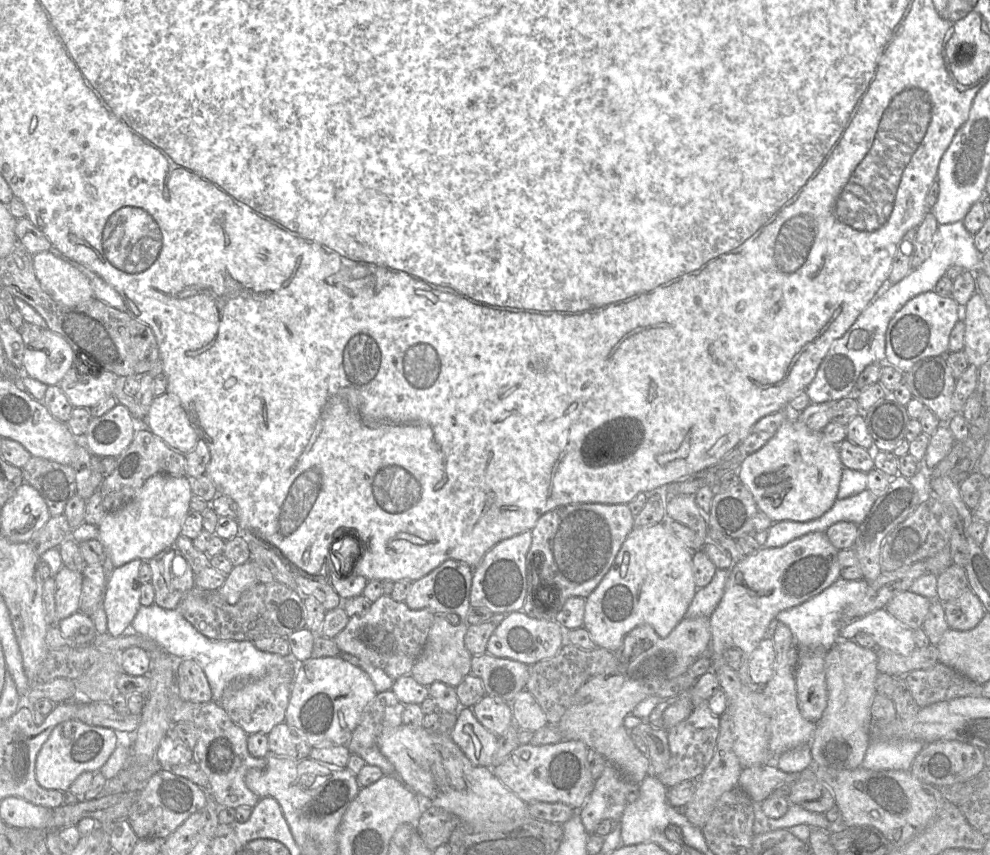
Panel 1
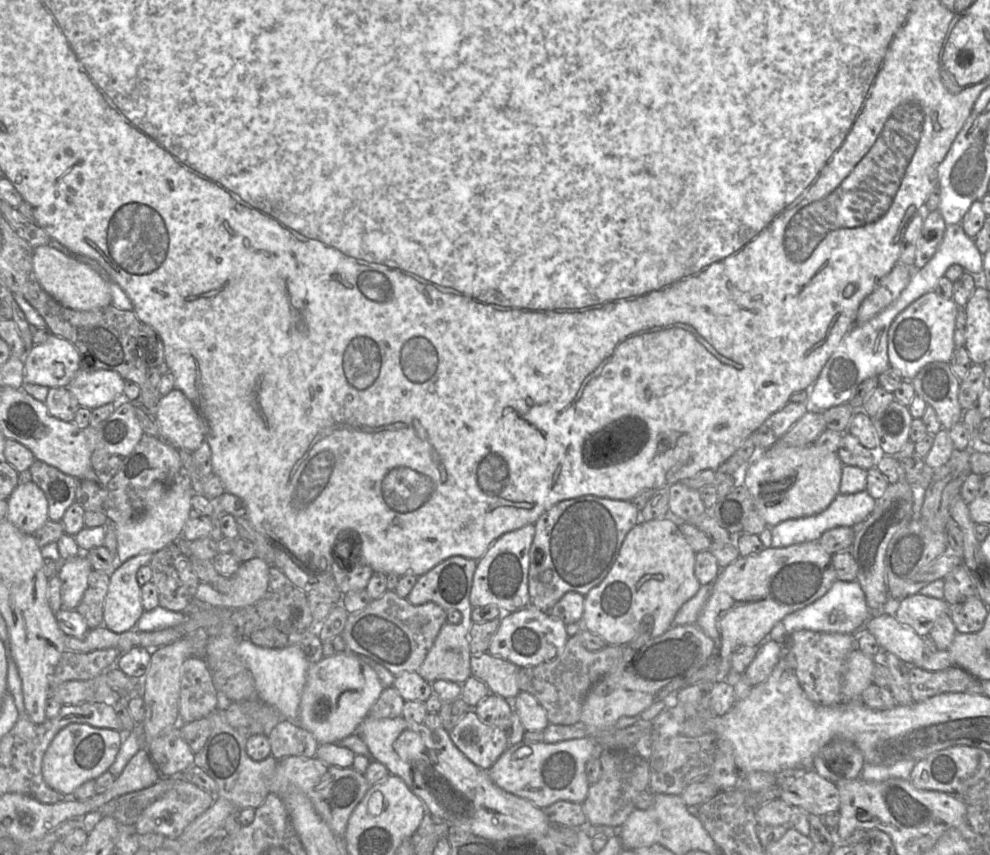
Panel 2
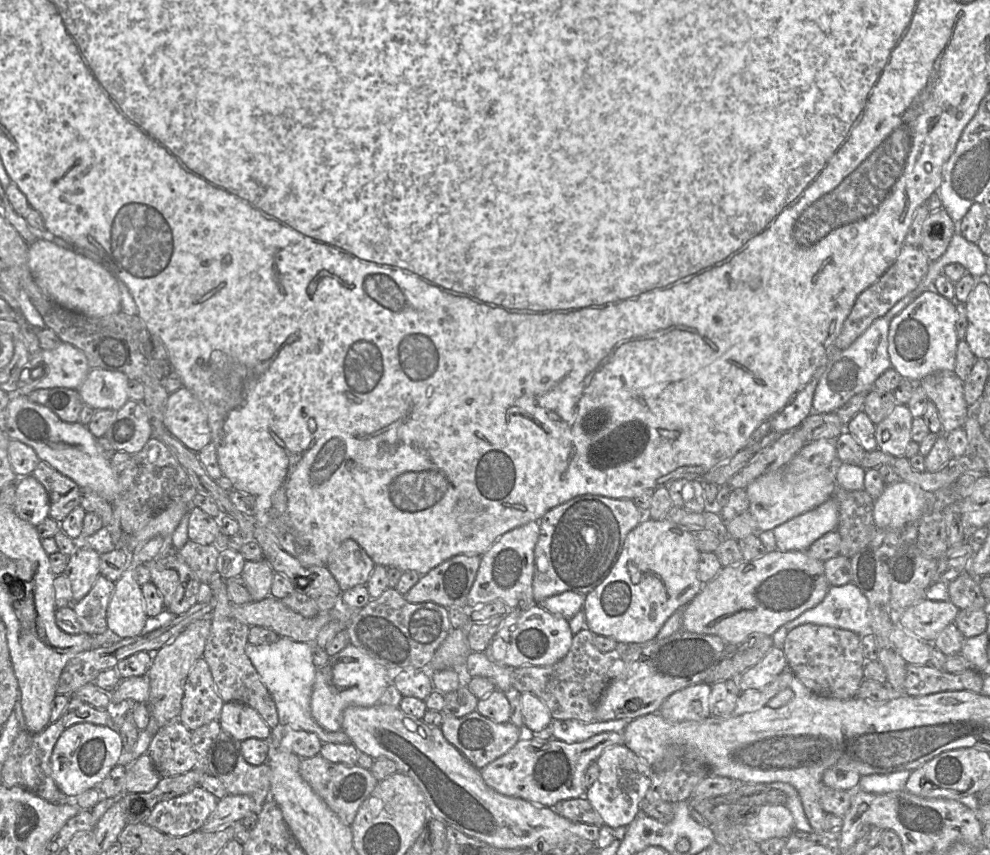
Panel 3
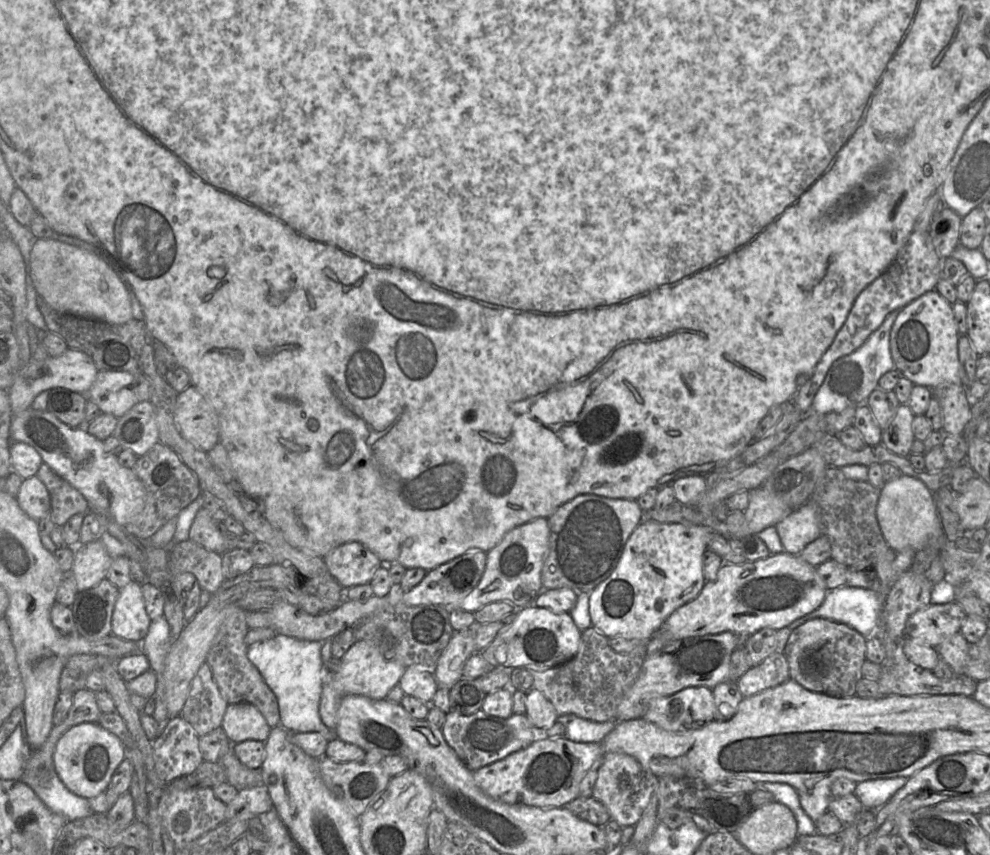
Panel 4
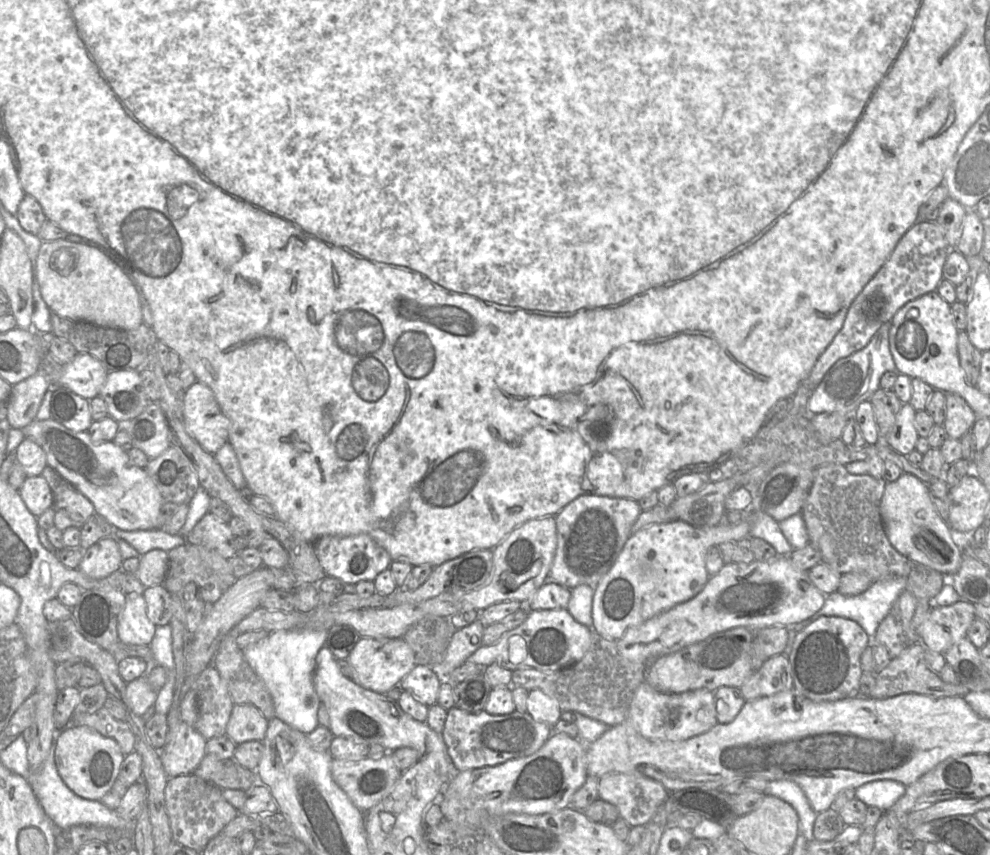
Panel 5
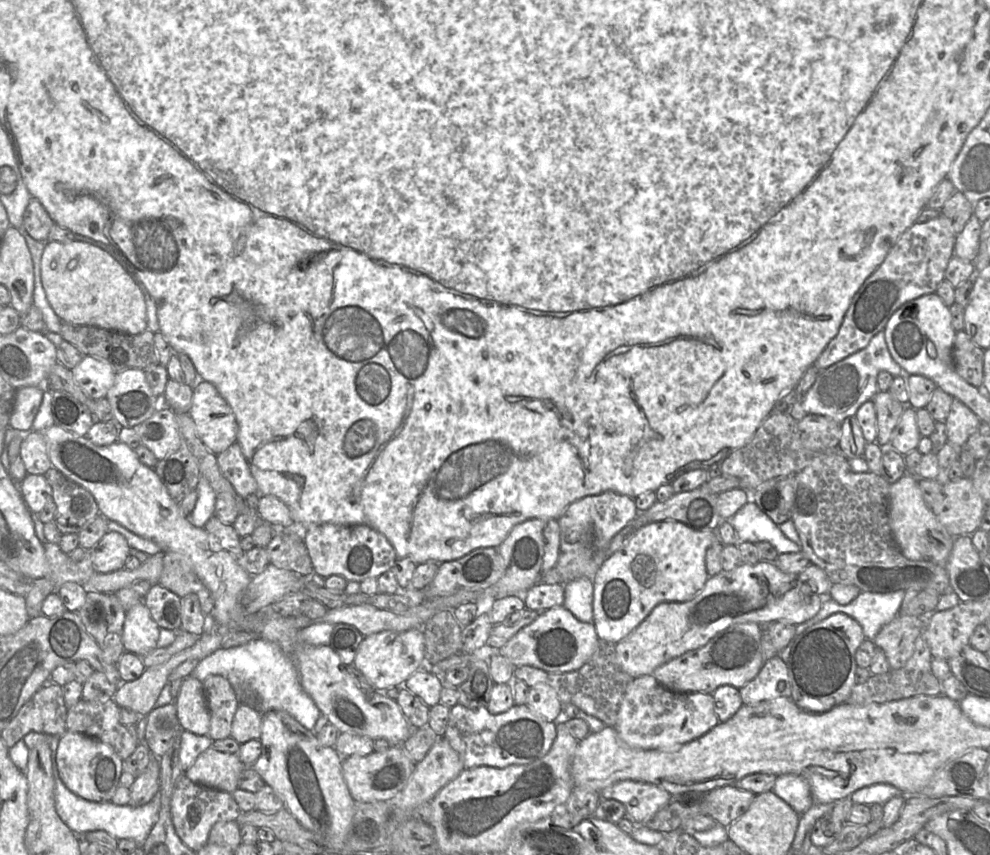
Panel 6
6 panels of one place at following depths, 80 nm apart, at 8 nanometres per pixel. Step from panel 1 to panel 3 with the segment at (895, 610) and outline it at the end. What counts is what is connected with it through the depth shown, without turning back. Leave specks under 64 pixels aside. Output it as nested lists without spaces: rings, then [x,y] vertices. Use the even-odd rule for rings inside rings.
[[[923,599],[906,609],[899,625],[917,638],[933,643],[940,632],[954,620],[959,609],[948,601]]]

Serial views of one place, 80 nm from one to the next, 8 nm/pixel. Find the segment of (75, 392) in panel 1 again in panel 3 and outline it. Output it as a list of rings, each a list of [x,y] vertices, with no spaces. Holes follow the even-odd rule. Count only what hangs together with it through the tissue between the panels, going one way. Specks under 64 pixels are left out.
[[[90,369],[78,388],[85,405],[95,410],[119,410],[128,400],[129,378],[122,372]]]

